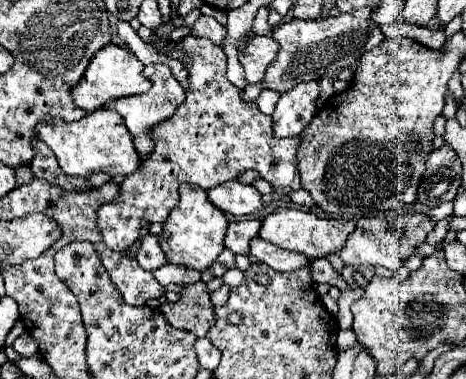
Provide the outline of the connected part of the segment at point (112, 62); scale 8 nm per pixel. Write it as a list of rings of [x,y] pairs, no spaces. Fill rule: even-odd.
[[[105,44],[103,48],[99,48],[93,58],[87,64],[85,74],[81,76],[81,80],[71,88],[71,98],[73,102],[87,110],[93,112],[97,110],[101,104],[115,100],[115,98],[123,98],[123,96],[133,96],[133,94],[141,94],[147,92],[151,88],[149,80],[143,78],[143,64],[135,58],[135,54],[131,54],[125,48],[119,48],[115,44]]]

